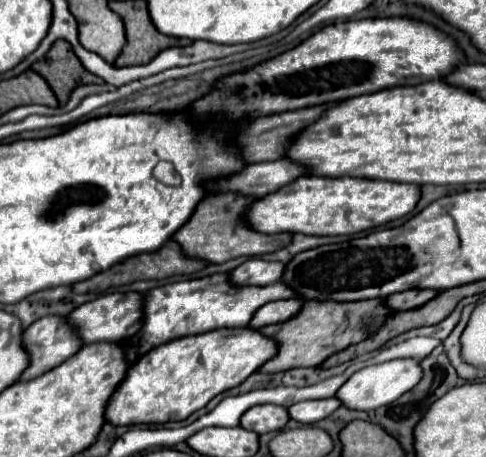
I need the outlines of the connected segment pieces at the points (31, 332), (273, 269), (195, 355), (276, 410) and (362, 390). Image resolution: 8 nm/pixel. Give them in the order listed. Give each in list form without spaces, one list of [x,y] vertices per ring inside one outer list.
[[[49,316],[33,322],[33,326],[23,332],[23,344],[31,356],[31,364],[21,374],[21,380],[33,380],[45,374],[71,358],[83,346],[81,338],[69,330],[65,316]]]
[[[249,258],[231,272],[231,282],[241,286],[267,286],[281,280],[285,270],[283,262],[267,262],[261,258]]]
[[[249,326],[233,330],[221,328],[171,340],[153,348],[131,366],[127,378],[111,396],[113,400],[109,400],[105,418],[115,426],[185,420],[217,394],[245,382],[261,364],[273,358],[273,354],[277,354],[277,342]]]
[[[275,404],[253,406],[241,416],[241,426],[245,430],[253,430],[257,434],[283,430],[287,422],[289,422],[287,410],[283,406],[275,406]]]
[[[401,358],[401,360],[391,360],[385,364],[375,364],[367,366],[359,372],[355,372],[335,394],[341,398],[341,404],[345,404],[351,410],[375,410],[379,406],[385,406],[389,402],[395,402],[401,394],[409,392],[417,382],[421,380],[421,366],[413,358]]]

